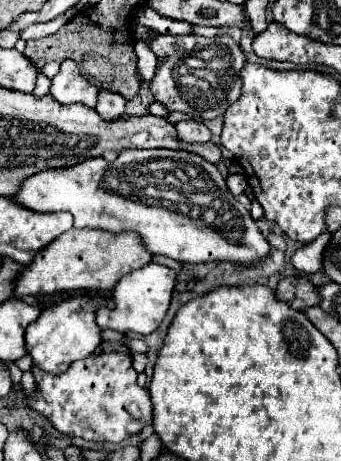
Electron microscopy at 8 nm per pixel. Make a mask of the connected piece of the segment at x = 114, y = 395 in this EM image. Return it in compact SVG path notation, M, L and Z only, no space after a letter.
M104 341L90 357L72 363L64 375L44 375L36 367L32 371L40 393L28 397L30 407L48 417L60 433L98 443L122 443L152 423L150 391L136 383L130 349L120 341Z

